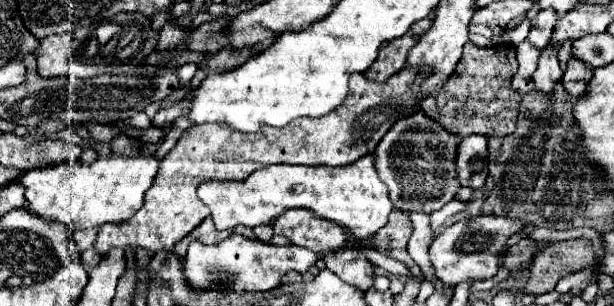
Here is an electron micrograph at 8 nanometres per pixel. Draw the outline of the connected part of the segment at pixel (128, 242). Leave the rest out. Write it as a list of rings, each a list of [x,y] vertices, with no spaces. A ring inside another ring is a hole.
[[[403,68],[385,82],[367,80],[363,74],[349,78],[347,100],[335,112],[321,118],[293,120],[287,128],[281,128],[271,140],[265,132],[243,134],[231,132],[227,124],[201,124],[187,128],[175,148],[159,164],[159,176],[145,192],[143,208],[125,224],[101,226],[95,252],[103,258],[111,248],[145,248],[151,256],[159,250],[173,250],[173,246],[187,236],[195,226],[209,216],[209,208],[197,198],[197,186],[207,180],[245,180],[255,170],[263,170],[271,164],[303,164],[303,166],[345,166],[365,154],[371,154],[385,132],[405,116],[419,110],[417,92],[427,70],[419,74],[417,68]]]

